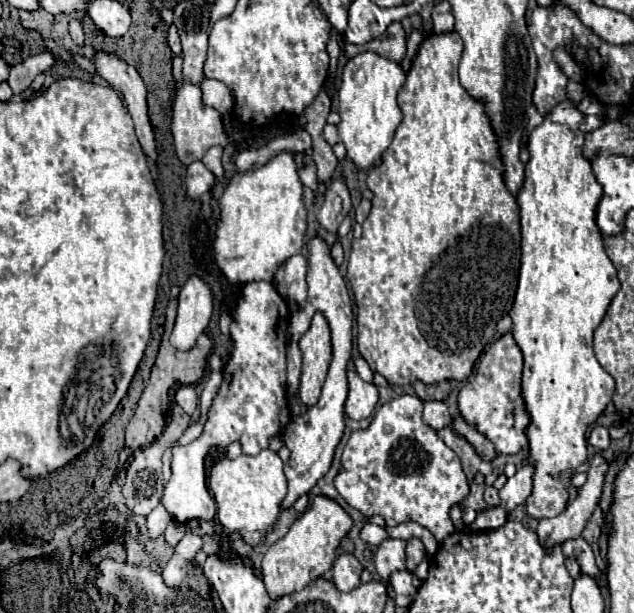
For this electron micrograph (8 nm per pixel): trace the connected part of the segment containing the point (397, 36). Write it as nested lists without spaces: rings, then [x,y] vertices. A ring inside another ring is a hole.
[[[394,21],[386,33],[378,39],[372,39],[370,43],[366,45],[346,45],[346,55],[348,57],[354,57],[358,55],[360,51],[378,51],[380,55],[384,55],[386,59],[392,59],[392,61],[402,61],[404,55],[406,55],[406,33],[404,33],[404,27],[400,21]]]

